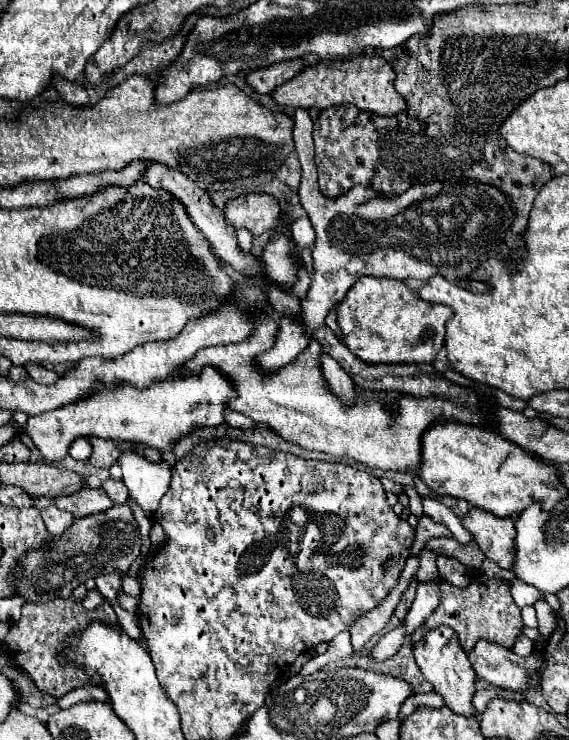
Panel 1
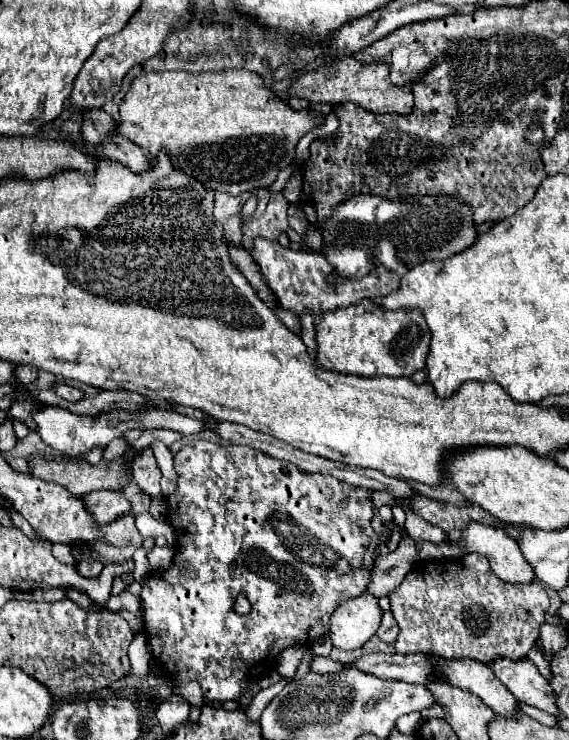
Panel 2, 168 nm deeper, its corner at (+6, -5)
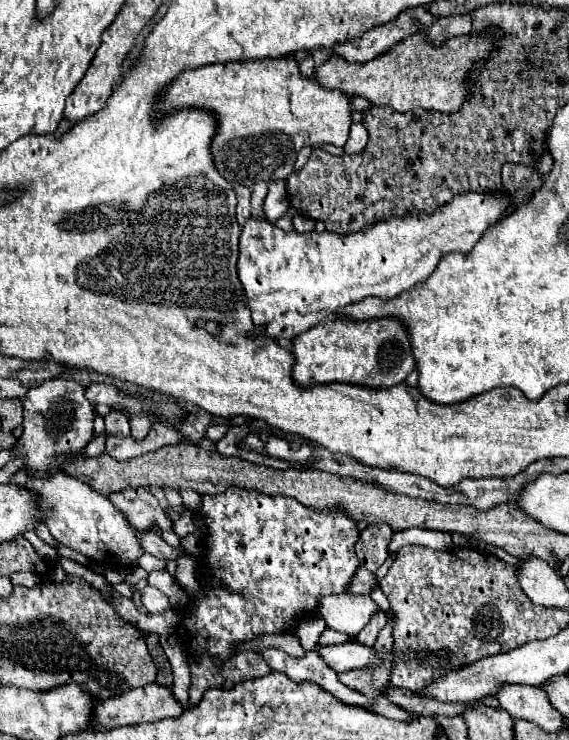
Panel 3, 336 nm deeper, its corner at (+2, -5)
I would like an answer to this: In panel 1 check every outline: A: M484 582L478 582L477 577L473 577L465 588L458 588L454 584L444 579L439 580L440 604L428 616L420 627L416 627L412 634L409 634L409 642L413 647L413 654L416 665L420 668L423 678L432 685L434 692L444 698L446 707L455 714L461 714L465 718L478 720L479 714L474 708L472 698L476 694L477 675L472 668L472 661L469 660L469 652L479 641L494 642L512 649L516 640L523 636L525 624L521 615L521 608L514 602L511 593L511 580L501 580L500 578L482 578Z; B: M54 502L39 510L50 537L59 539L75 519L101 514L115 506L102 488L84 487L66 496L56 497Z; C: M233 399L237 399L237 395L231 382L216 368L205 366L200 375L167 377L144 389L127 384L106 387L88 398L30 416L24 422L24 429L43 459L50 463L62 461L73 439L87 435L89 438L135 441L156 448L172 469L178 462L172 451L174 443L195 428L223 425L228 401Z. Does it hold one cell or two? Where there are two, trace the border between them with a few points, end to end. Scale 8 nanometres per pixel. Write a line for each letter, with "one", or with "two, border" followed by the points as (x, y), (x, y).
A: two, border (412, 646), (431, 629), (443, 624), (455, 634), (460, 647), (468, 655)
B: two, border (54, 502), (60, 509), (71, 513), (74, 519)
C: one

